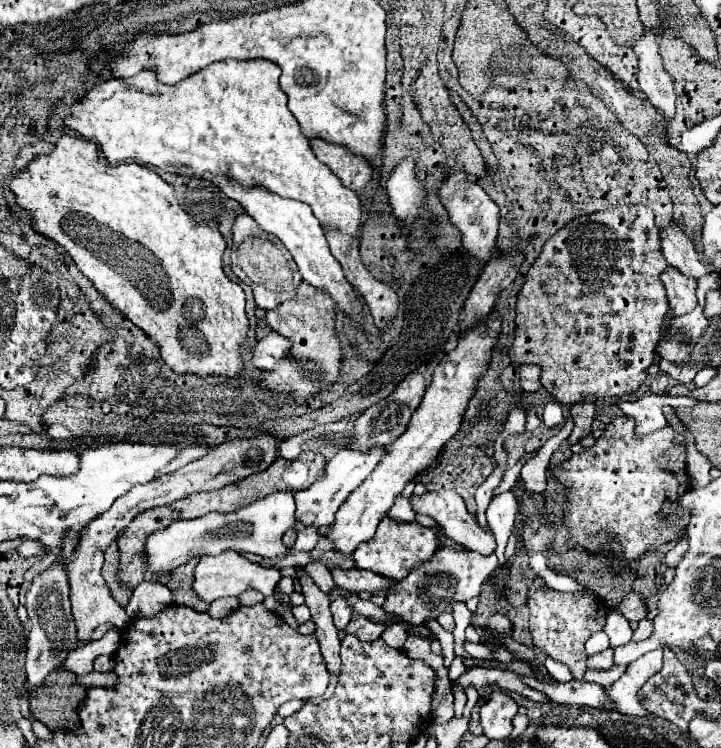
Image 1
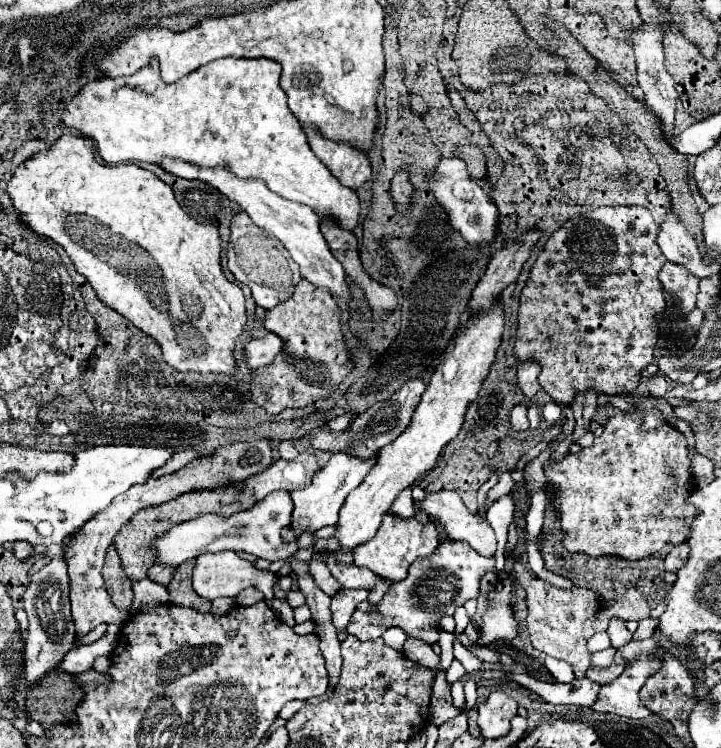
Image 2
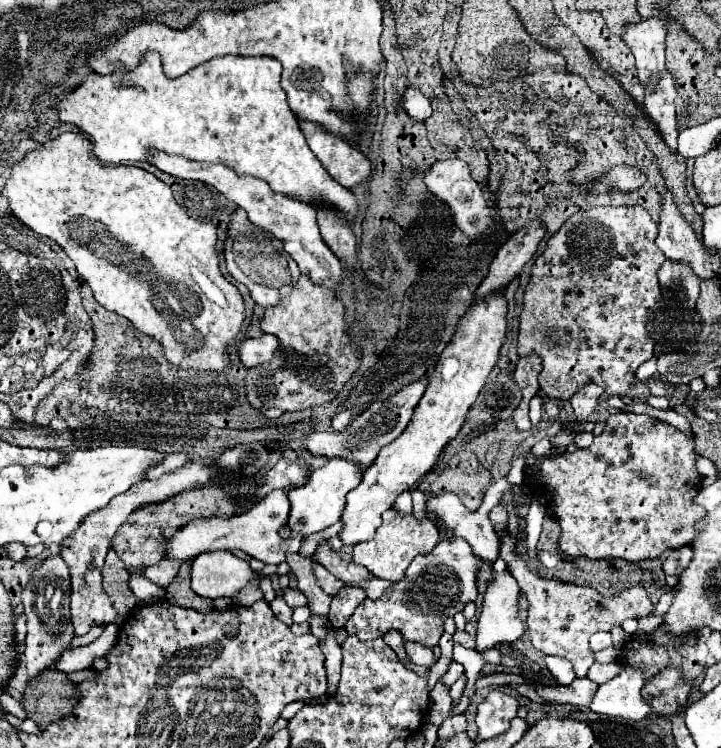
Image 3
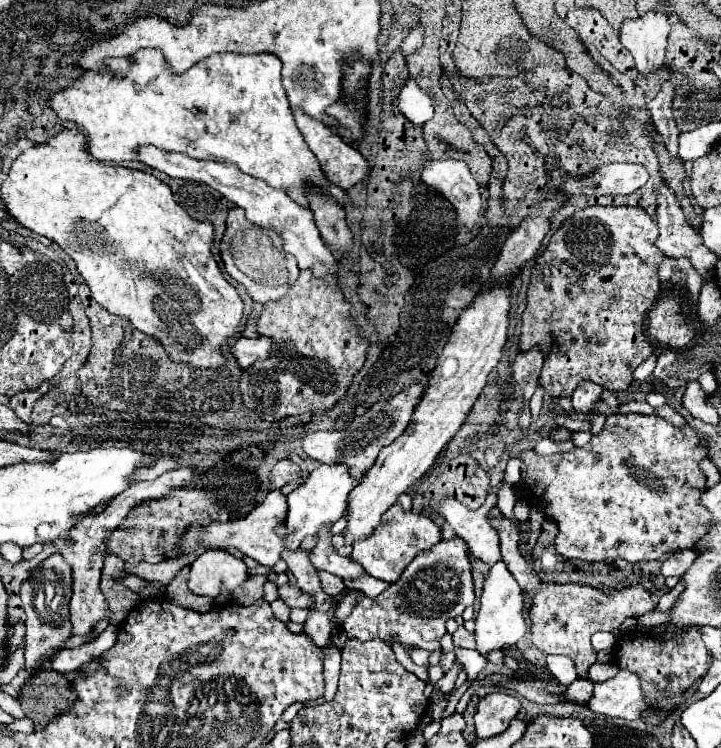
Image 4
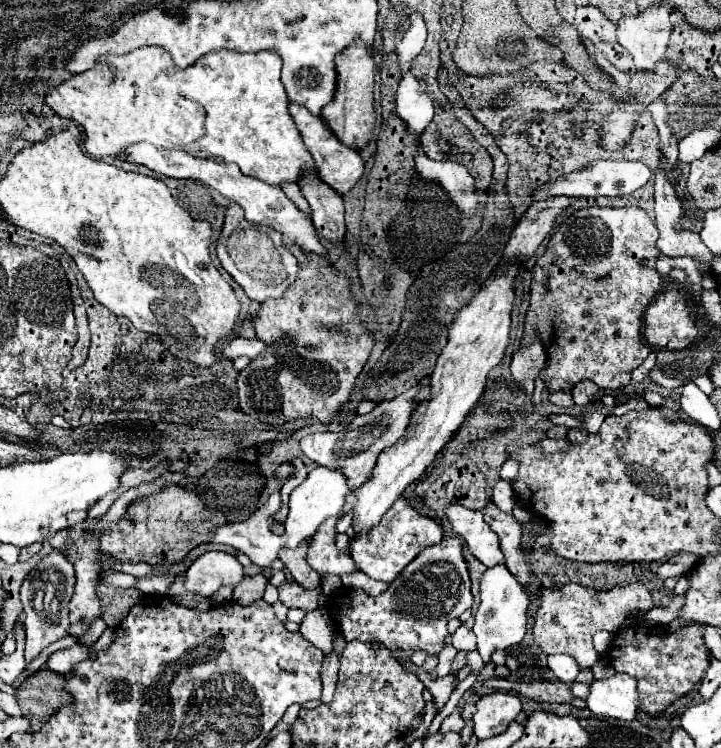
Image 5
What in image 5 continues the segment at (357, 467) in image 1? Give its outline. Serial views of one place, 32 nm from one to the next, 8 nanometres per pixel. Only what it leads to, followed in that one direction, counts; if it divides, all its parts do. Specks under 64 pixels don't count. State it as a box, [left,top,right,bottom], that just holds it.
[284,466,350,548]

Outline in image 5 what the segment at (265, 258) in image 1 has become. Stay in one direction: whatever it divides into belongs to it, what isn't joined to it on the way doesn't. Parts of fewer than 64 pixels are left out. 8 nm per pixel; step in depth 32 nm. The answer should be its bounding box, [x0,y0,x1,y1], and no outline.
[216,204,298,302]

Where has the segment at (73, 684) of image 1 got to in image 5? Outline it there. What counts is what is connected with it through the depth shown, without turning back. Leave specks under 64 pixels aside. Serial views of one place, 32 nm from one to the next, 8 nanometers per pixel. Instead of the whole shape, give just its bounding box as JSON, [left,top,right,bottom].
[16,668,74,730]

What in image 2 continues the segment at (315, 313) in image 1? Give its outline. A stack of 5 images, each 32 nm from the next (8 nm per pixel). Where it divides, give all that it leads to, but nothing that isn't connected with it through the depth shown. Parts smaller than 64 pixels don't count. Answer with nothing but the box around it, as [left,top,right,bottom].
[250,280,350,414]

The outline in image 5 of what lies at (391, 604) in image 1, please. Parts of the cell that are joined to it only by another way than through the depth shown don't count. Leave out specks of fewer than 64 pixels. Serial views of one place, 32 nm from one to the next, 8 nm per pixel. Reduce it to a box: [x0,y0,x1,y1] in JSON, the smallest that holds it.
[338,538,474,658]

